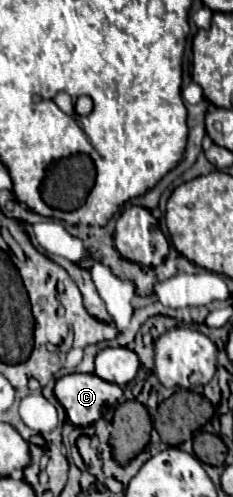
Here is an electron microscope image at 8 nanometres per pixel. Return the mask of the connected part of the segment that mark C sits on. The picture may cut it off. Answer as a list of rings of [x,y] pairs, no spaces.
[[[68,374],[56,380],[54,394],[58,402],[66,408],[66,414],[74,426],[88,426],[102,418],[104,410],[114,406],[122,398],[122,388],[112,382],[104,382],[96,374]]]

